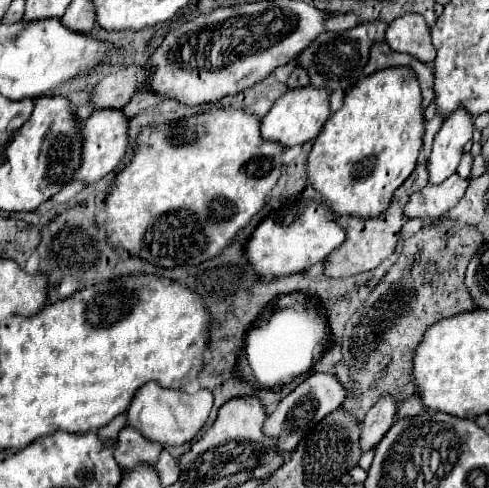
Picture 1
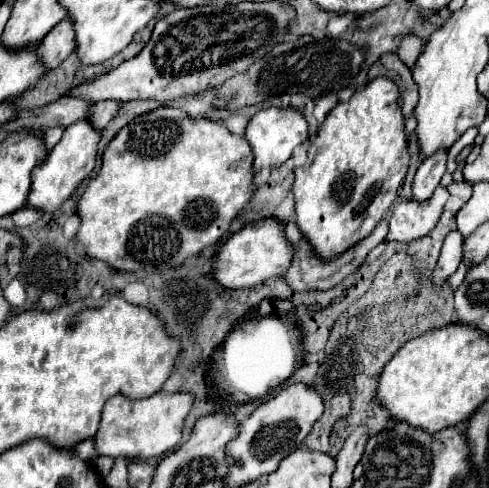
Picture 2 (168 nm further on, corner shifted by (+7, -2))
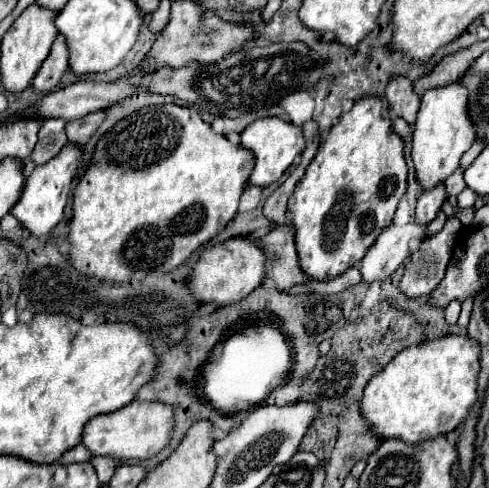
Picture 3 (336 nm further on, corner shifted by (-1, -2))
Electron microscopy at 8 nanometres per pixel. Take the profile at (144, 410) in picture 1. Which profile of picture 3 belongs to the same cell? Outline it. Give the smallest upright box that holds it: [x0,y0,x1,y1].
[82,401,172,459]

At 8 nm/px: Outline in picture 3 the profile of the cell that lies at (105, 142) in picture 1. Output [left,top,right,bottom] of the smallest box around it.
[10,147,80,237]

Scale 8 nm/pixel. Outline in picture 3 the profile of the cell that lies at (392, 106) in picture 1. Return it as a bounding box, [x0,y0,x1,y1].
[288,97,406,281]

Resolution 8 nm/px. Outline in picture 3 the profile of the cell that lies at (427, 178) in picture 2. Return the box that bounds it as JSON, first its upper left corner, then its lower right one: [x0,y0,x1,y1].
[416,185,446,225]

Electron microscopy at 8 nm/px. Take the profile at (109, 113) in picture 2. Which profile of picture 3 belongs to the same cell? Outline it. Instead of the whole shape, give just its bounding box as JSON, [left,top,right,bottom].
[66,111,106,145]

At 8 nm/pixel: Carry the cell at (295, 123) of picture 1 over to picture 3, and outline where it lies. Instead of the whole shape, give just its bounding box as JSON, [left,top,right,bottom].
[240,117,304,187]

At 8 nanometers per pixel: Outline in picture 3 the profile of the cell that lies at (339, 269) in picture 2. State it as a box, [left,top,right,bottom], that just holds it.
[258,225,308,291]

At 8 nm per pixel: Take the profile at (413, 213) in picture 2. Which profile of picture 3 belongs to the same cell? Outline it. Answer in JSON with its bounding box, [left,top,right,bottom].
[360,223,424,283]

